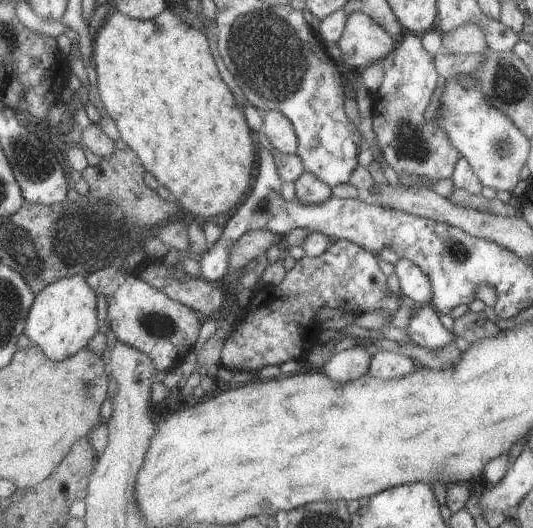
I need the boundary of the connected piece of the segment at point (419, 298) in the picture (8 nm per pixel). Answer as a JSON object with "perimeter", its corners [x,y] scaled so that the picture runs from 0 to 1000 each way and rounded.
{"perimeter":[[[747,491],[737,500],[737,517],[749,530],[756,564],[775,580],[809,572],[809,545],[795,517],[765,491]]]}

